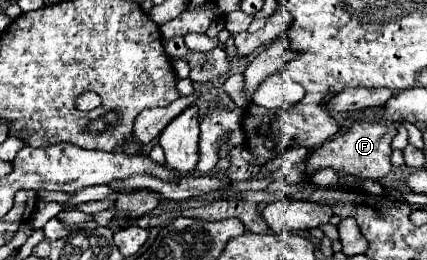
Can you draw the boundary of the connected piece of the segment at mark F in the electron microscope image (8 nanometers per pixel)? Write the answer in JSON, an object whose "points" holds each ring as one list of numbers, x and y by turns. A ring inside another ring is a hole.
{"points":[[356,122,340,138,332,138,332,140,324,142,320,148,316,148,314,152,310,152,304,174,306,174,306,178,310,178,312,174,316,174,322,168,332,168,338,174,338,178,354,176,360,180,380,180,392,168,390,142,394,136,396,136,396,126,388,126,382,122]]}

